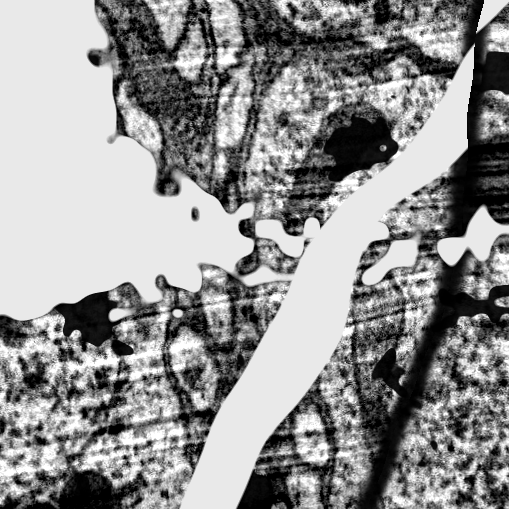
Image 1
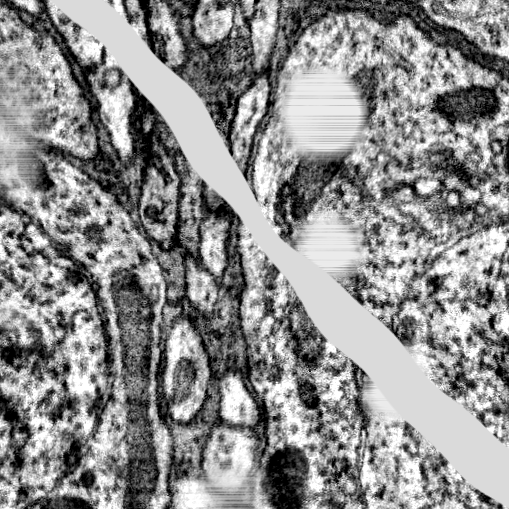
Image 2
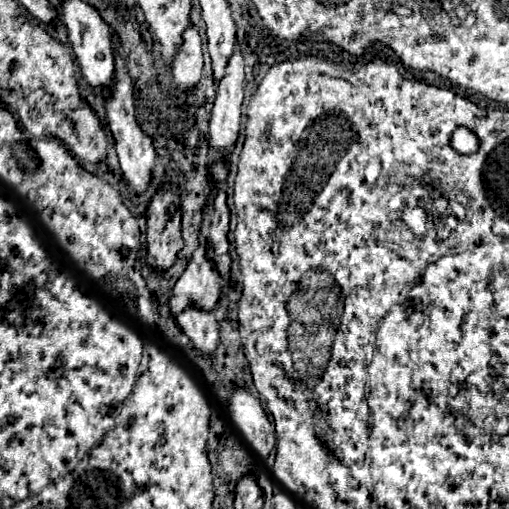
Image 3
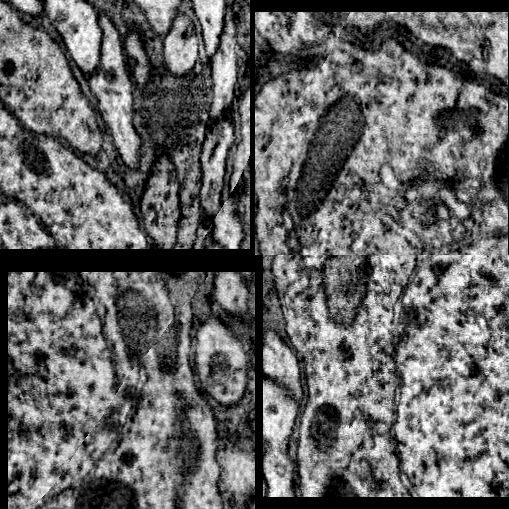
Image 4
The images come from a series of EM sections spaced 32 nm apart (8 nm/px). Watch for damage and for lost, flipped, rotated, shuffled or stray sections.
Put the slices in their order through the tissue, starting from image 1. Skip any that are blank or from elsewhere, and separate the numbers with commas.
1, 3, 4, 2

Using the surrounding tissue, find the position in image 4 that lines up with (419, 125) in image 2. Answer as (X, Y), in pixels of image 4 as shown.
(409, 139)

